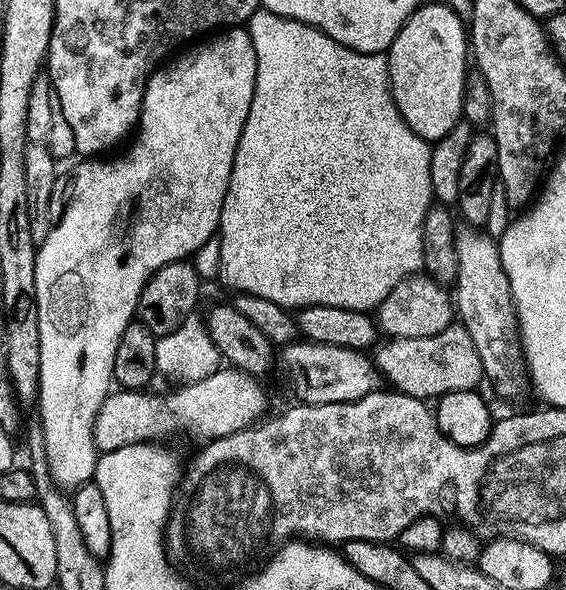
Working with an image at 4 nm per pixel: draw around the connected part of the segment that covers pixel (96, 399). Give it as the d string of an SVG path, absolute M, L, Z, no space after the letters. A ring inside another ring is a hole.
M237 28L232 32L221 32L216 35L216 38L217 42L202 41L201 50L187 51L185 58L178 60L177 66L162 65L159 72L152 75L150 82L145 86L143 120L138 121L135 127L137 146L131 147L129 154L122 156L121 162L82 161L85 163L82 164L81 170L73 174L73 194L66 196L65 210L59 211L58 214L56 211L55 224L50 225L48 239L39 246L39 257L35 260L35 300L37 301L37 315L41 321L41 385L39 387L41 419L39 419L39 425L47 443L49 474L66 492L78 490L81 483L90 481L91 476L97 473L99 451L93 439L93 424L97 419L97 408L104 400L107 388L114 385L113 356L119 347L121 331L127 328L131 316L137 313L137 297L143 292L145 282L161 266L188 259L192 250L199 249L201 242L208 240L209 234L216 235L219 230L219 212L223 208L225 187L233 167L233 148L239 144L241 123L247 120L249 99L255 92L257 61L255 60L255 44L249 41L248 29Z

